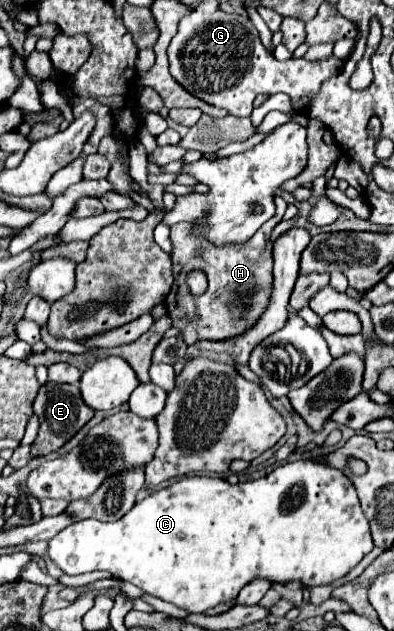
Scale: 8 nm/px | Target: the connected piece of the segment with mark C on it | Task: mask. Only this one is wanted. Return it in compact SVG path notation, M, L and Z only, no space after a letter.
M300 459L276 467L262 479L236 485L220 477L184 477L148 495L118 521L102 523L84 519L72 523L50 539L48 555L66 575L104 569L116 579L138 585L148 595L174 603L190 613L204 613L218 603L234 599L256 577L272 583L298 579L306 587L332 583L354 569L372 547L370 525L350 479L326 463Z

